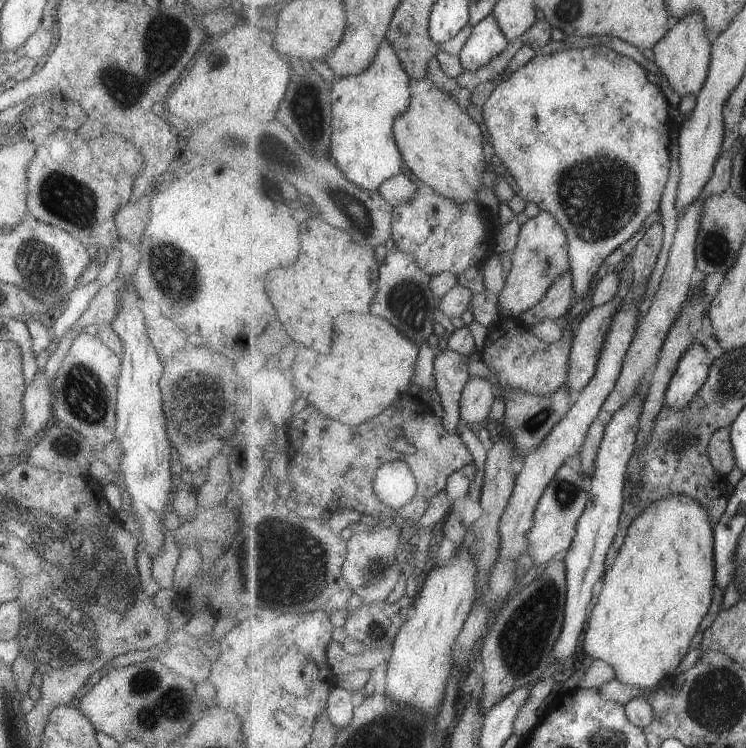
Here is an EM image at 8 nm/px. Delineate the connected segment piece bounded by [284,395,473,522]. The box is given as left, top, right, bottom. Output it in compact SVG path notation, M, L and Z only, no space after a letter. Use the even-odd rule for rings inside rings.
M406 395L405 398L399 400L398 404L395 403L387 407L380 415L355 426L331 418L317 410L315 405L309 404L303 412L298 412L292 416L284 433L290 439L286 456L290 463L287 477L292 486L289 496L299 505L315 504L315 506L321 506L331 513L340 509L357 509L361 510L363 514L371 514L380 519L391 516L395 520L417 522L425 516L429 502L431 502L431 496L447 488L449 477L460 468L473 463L473 454L467 451L467 446L463 444L461 436L449 432L445 428L444 420L433 412L430 404L413 395ZM399 438L408 439L410 443L414 443L418 448L417 452L410 455L397 452L392 447L392 443ZM397 459L405 459L410 464L418 482L418 489L415 498L409 504L398 509L392 509L378 499L374 491L374 480L381 465Z

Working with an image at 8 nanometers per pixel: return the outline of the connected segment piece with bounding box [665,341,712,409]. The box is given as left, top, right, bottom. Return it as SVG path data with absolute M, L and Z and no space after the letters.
M695 343L680 360L678 369L666 392L666 404L682 409L698 396L702 386L710 375L712 362L710 351L705 346Z

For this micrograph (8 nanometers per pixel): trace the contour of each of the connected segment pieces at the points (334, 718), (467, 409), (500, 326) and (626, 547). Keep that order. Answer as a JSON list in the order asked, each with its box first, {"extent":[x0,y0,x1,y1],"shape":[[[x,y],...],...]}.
[{"extent":[326,683,358,732],"shape":[[[337,683],[334,686],[328,698],[326,711],[331,722],[338,728],[338,732],[351,725],[358,701],[355,694],[342,684]]]},{"extent":[460,377,495,429],"shape":[[[472,377],[462,392],[460,413],[462,420],[474,429],[483,425],[488,419],[491,406],[495,402],[493,384],[481,377]]]},{"extent":[482,319,575,400],"shape":[[[520,319],[497,320],[490,326],[488,343],[482,352],[482,361],[488,370],[498,378],[501,398],[506,400],[506,390],[509,387],[519,389],[524,393],[548,395],[565,384],[570,373],[570,356],[574,336],[575,332],[564,330],[561,340],[548,344],[533,334],[531,328]]]},{"extent":[584,493,716,690],"shape":[[[675,493],[674,496],[664,498],[661,501],[652,502],[650,507],[646,508],[632,523],[627,531],[625,542],[622,544],[619,556],[614,560],[612,567],[608,569],[603,578],[603,582],[599,586],[595,603],[592,606],[591,617],[588,620],[588,628],[584,634],[584,650],[593,659],[601,659],[613,665],[617,673],[617,680],[640,689],[649,690],[653,687],[660,688],[662,682],[677,670],[677,666],[681,664],[681,660],[685,658],[685,654],[691,648],[691,640],[695,638],[705,614],[709,612],[714,598],[714,580],[716,575],[715,560],[715,543],[714,543],[714,526],[705,505],[702,505],[688,494]]]}]

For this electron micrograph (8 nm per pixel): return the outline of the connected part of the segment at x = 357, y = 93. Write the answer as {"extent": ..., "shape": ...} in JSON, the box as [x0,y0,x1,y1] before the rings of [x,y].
{"extent":[329,38,411,191],"shape":[[[386,38],[367,70],[333,82],[331,98],[334,131],[329,154],[345,176],[358,187],[375,191],[383,181],[401,173],[404,158],[394,135],[394,124],[396,118],[411,104],[411,79],[395,47]]]}

